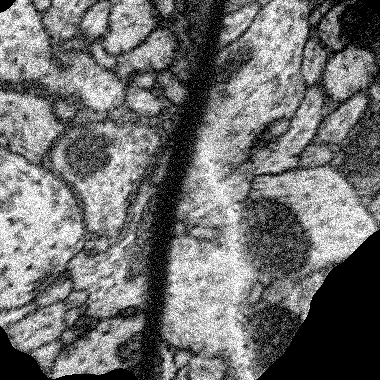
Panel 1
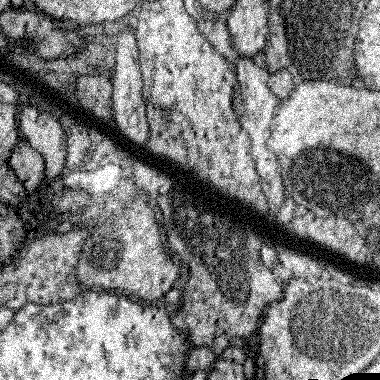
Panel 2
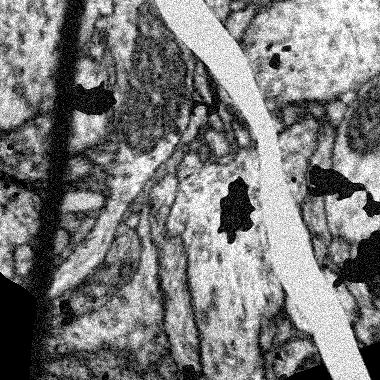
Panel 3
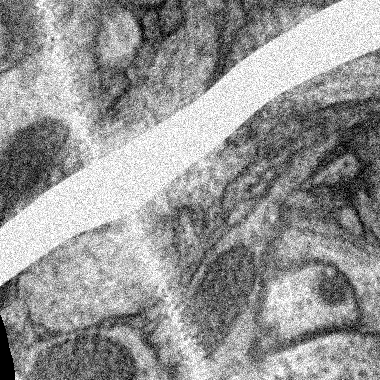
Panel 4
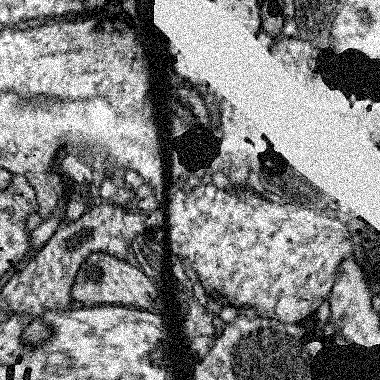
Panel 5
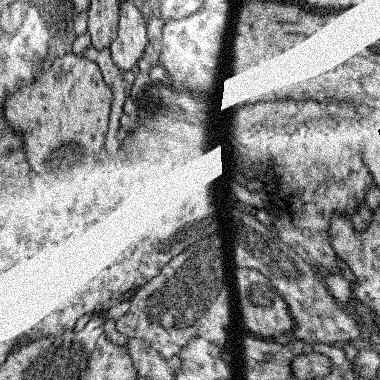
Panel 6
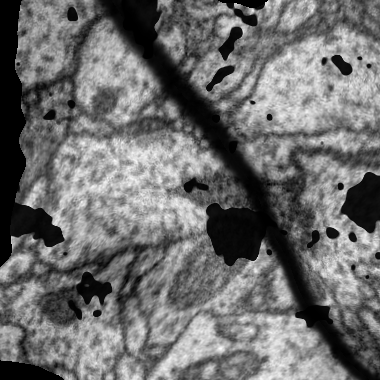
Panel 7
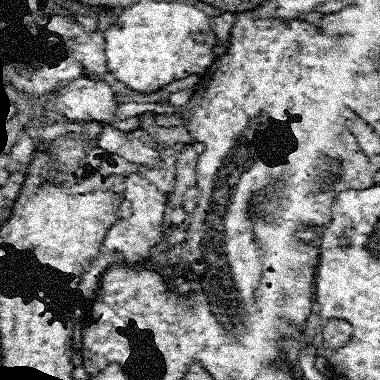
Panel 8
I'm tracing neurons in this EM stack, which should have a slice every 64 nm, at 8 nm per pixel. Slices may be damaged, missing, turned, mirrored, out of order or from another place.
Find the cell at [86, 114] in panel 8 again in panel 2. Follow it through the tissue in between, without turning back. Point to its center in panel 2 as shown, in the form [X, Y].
[248, 22]

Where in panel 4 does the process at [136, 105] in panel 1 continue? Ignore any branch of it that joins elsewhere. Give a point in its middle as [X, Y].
[298, 200]

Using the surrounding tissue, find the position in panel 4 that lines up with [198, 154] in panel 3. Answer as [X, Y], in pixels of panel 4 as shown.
[203, 224]

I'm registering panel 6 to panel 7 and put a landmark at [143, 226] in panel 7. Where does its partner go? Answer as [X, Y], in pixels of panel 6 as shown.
[103, 293]

